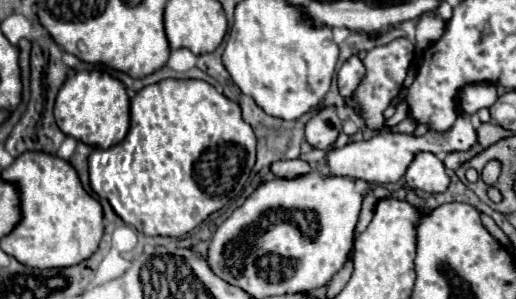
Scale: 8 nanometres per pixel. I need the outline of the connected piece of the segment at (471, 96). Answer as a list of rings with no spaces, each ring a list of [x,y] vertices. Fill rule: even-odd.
[[[486,82],[468,84],[468,88],[460,90],[458,104],[460,104],[462,112],[474,114],[480,108],[490,108],[496,102],[496,98],[498,98],[498,94],[496,94],[496,88],[492,84],[486,84]]]

